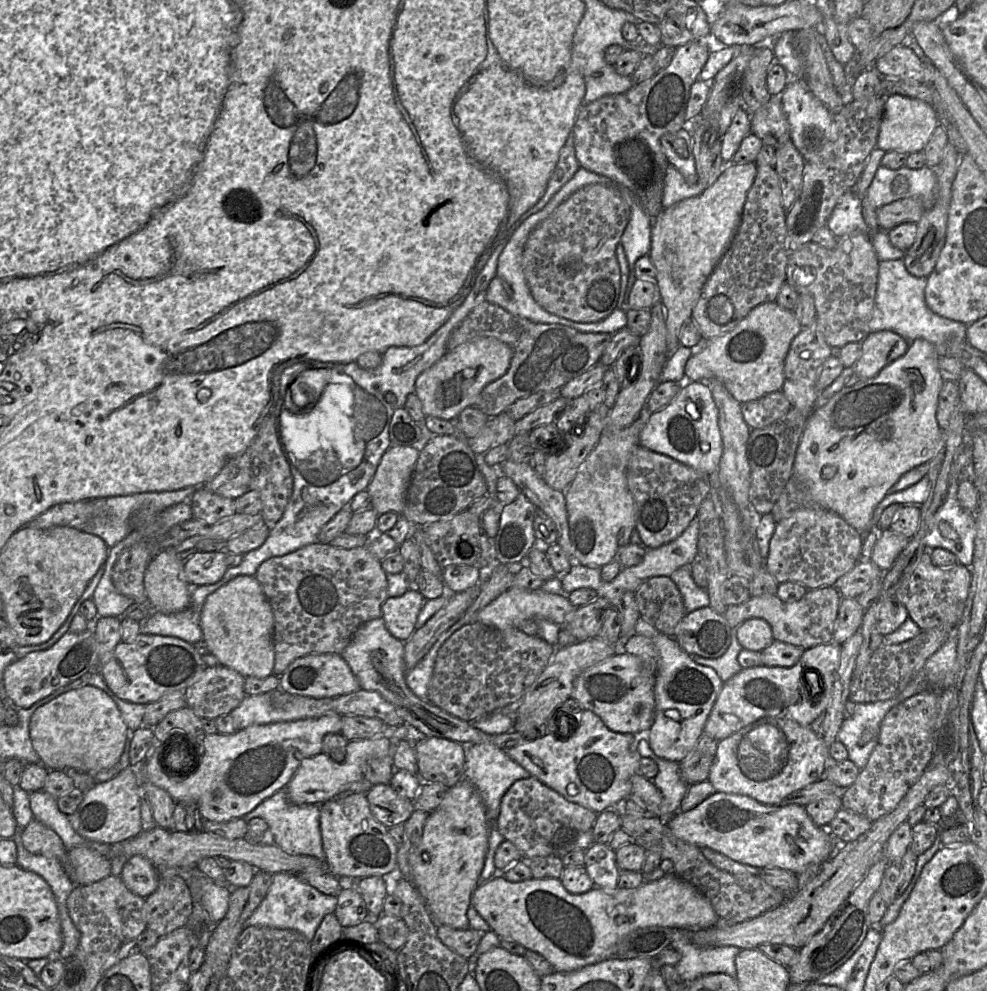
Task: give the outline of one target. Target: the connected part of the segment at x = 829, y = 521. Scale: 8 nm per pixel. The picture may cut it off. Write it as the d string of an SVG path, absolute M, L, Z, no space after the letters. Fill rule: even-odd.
M800 507L777 523L770 541L765 567L778 584L798 582L808 590L836 587L838 581L860 560L862 545L862 535L839 515L821 507Z

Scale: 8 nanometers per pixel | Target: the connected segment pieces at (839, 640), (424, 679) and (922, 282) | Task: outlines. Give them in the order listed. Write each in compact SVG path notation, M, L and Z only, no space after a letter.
M842 598L835 621L833 642L842 645L860 630L864 609L855 598Z
M458 620L449 629L443 632L426 656L411 670L406 671L405 681L410 691L422 701L428 701L428 685L431 680L438 650L444 642L462 626Z
M904 259L879 261L877 287L872 318L869 322L870 332L891 330L906 340L924 339L930 342L939 356L949 356L949 340L967 338L967 325L941 317L932 312L925 302L927 278L911 275Z

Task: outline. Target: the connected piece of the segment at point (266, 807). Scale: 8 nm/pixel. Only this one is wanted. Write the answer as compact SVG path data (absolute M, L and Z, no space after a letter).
M282 789L260 803L242 817L247 823L254 818L262 818L273 834L274 844L290 855L312 856L325 861L320 831L320 805L295 805Z

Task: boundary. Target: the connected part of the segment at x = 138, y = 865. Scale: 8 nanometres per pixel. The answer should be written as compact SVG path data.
M141 855L128 859L120 877L131 892L144 899L157 890L160 882L159 871Z

